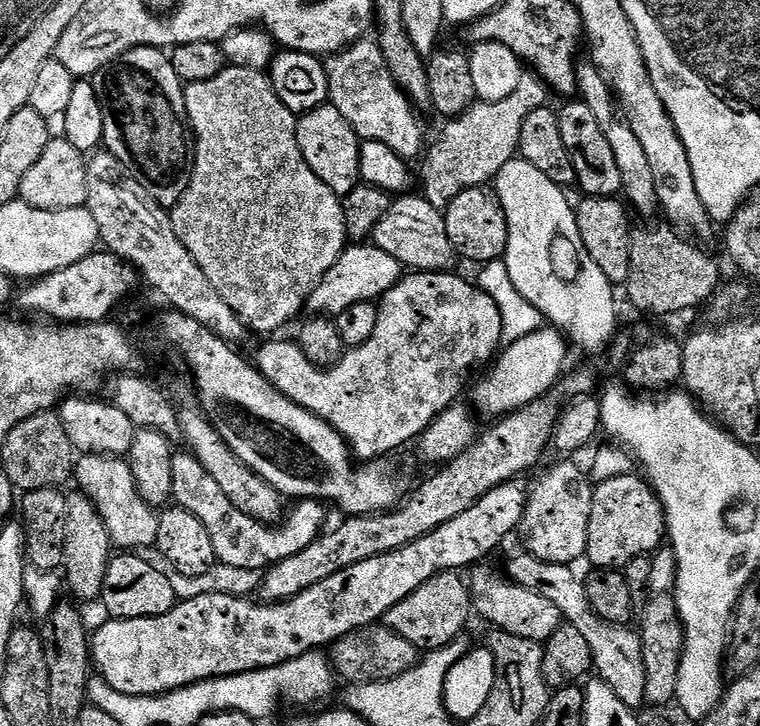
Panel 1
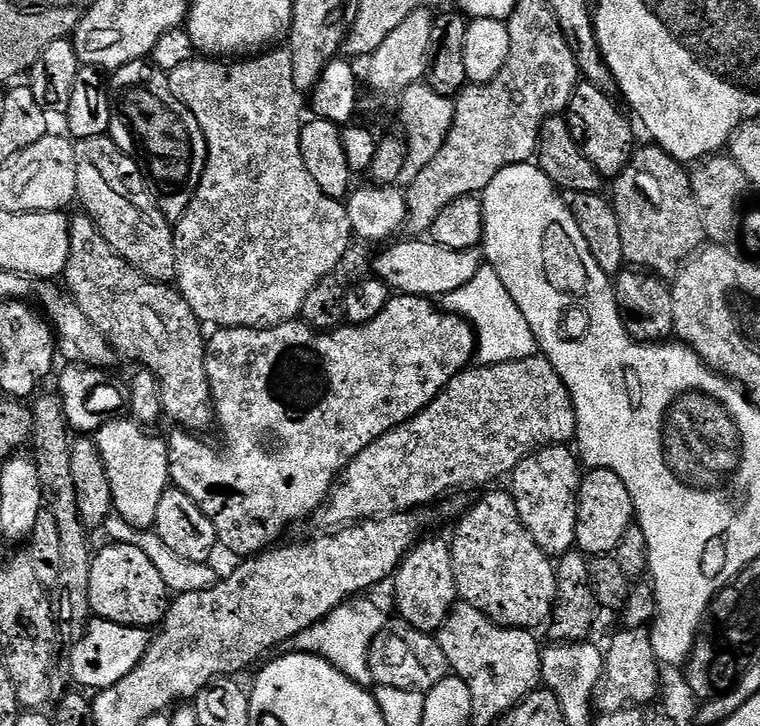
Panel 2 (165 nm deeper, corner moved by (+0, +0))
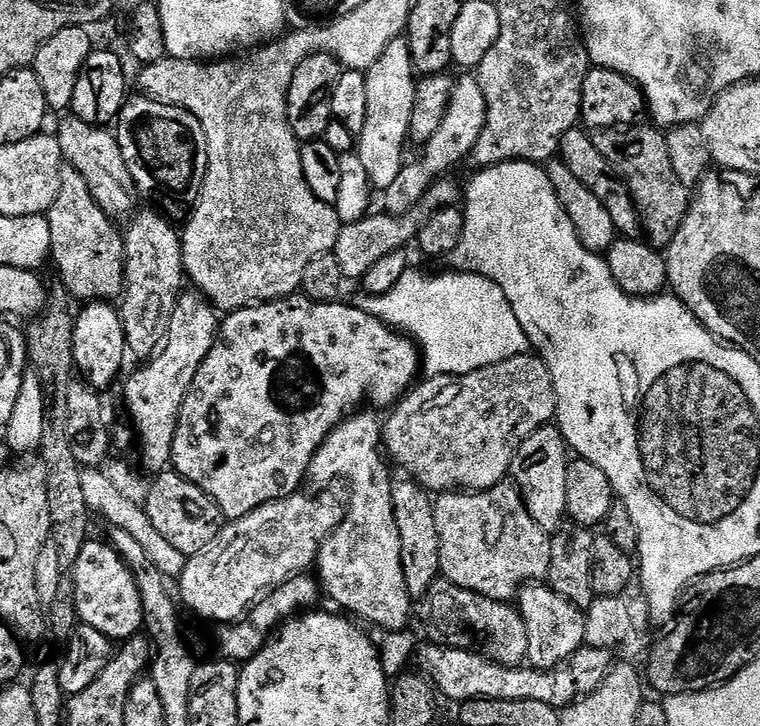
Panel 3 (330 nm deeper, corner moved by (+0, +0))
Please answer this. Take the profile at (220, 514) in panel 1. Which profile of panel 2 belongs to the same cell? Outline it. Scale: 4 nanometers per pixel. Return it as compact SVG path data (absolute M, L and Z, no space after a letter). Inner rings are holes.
M403 294L393 295L392 300L374 318L374 322L365 324L348 324L332 329L327 334L321 334L310 325L301 322L299 319L287 320L284 324L276 324L272 328L222 328L213 331L207 341L208 361L206 370L212 386L212 403L216 409L216 420L224 427L224 448L215 448L212 444L207 444L204 438L193 434L187 430L176 430L173 436L167 437L168 442L168 465L170 466L169 481L190 498L214 522L216 539L221 549L240 556L236 558L251 558L265 550L271 549L277 543L276 540L291 524L296 524L299 520L304 520L307 516L312 516L323 509L334 485L341 479L342 473L348 467L348 463L366 446L370 446L378 438L382 438L390 430L394 430L400 424L406 423L410 418L414 418L434 398L440 391L448 385L460 372L465 371L473 363L476 354L476 332L467 320L461 316L456 316L452 312L445 312L443 307L436 308L431 299L423 296L406 296ZM268 436L278 443L284 444L281 448L267 448L264 443Z

